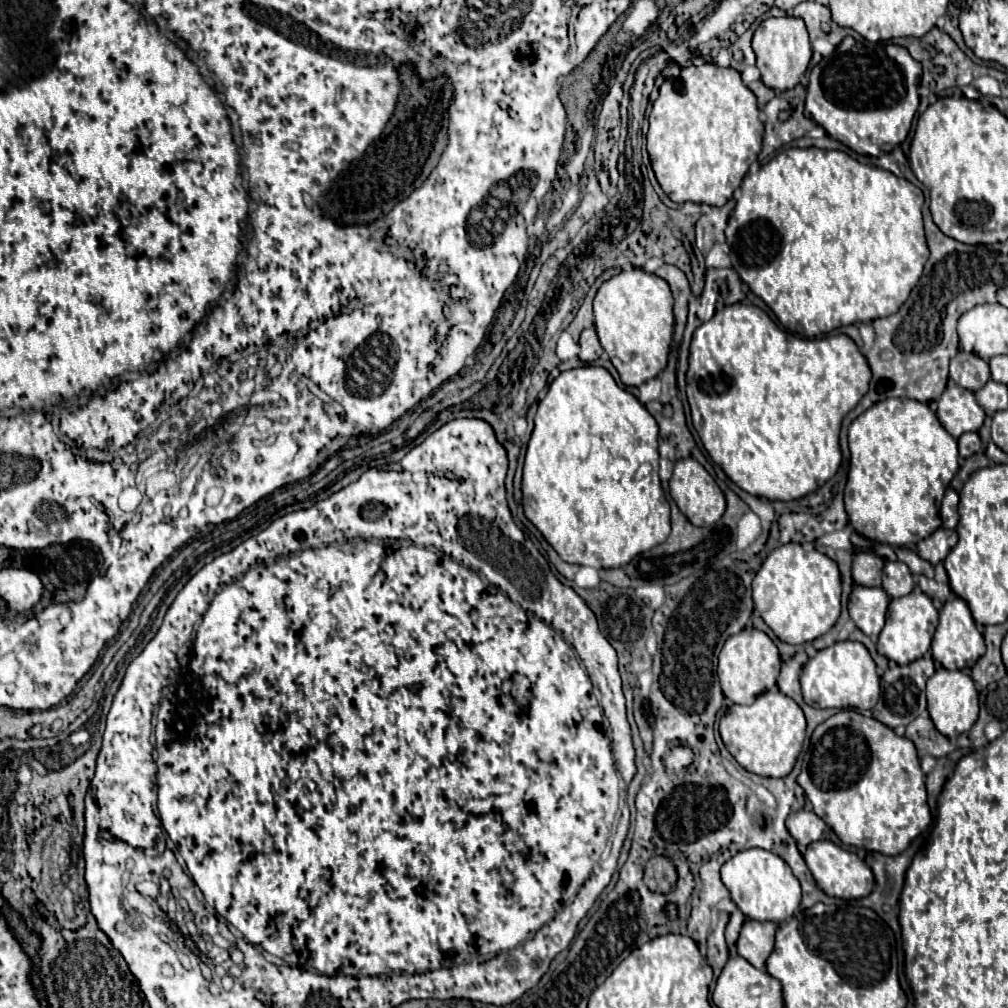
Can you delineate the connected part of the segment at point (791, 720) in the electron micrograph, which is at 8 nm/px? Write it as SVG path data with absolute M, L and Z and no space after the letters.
M780 691L758 695L752 705L732 705L720 719L720 737L734 759L748 771L762 777L784 777L792 771L802 749L806 719L798 703Z

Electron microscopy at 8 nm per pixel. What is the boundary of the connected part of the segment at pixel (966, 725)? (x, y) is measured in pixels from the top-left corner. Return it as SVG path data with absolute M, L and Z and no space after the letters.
M938 667L936 673L928 679L926 699L936 729L950 739L956 739L958 735L970 731L970 727L978 719L978 691L974 687L972 677L966 675L964 671L948 671L944 667Z

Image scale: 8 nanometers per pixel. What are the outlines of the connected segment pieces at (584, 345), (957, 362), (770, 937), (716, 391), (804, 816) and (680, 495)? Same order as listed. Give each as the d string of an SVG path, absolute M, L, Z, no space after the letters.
M590 327L590 329L582 331L582 335L580 335L580 353L578 353L580 361L590 363L590 361L598 359L602 353L604 353L604 349L600 345L600 339L596 335L596 329Z
M960 351L950 361L950 377L954 379L956 385L976 393L990 379L990 367L982 357Z
M746 919L738 937L738 953L754 967L764 969L764 963L775 945L776 925L772 921Z
M734 303L730 307L724 307L722 311L716 311L716 315L702 323L692 337L692 345L690 345L690 359L688 359L690 367L686 373L686 395L688 395L688 403L690 403L690 411L692 411L692 425L698 431L702 445L706 447L706 451L710 453L710 457L714 459L714 463L718 463L722 467L722 471L746 493L756 495L756 497L766 497L770 501L792 501L792 499L800 499L808 493L814 493L816 489L820 489L830 477L836 475L840 463L842 463L842 451L840 451L840 423L844 419L844 415L848 411L852 411L856 407L856 403L862 399L862 395L868 393L868 383L870 383L870 367L866 363L866 357L858 351L856 343L848 337L848 335L834 335L834 337L824 337L824 339L796 339L794 335L782 331L760 307L756 305L744 305L744 303Z
M796 811L790 813L786 819L786 827L790 831L790 835L798 841L798 845L806 847L818 839L826 837L828 825L814 813L814 811Z
M680 459L674 463L674 471L670 477L670 495L676 501L678 509L694 523L696 527L714 525L726 509L726 499L710 473L696 459Z

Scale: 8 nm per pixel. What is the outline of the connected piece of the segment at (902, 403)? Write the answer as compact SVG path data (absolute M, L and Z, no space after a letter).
M884 399L874 403L868 411L852 421L848 429L848 445L852 459L844 489L844 504L850 525L860 535L870 541L904 547L918 543L942 525L938 501L942 501L952 477L960 467L960 455L956 439L940 425L928 403L920 403L916 399Z

